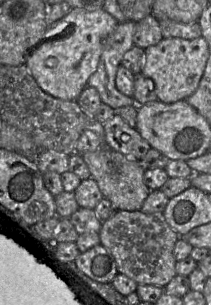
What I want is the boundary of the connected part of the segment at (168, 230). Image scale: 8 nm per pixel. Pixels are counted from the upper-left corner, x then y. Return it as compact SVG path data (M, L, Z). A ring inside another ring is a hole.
M115 211L102 222L99 236L100 243L112 254L118 272L138 285L165 287L177 274L173 250L180 236L168 225L163 213Z

